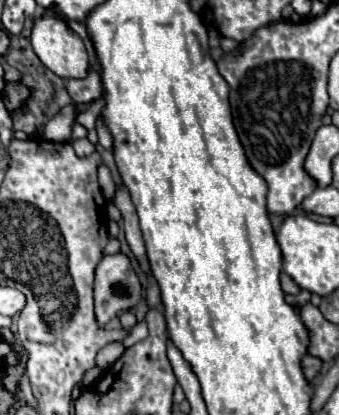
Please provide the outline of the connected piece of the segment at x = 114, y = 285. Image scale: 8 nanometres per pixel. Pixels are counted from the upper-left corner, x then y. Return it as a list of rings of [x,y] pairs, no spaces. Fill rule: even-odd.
[[[117,252],[103,256],[95,270],[95,316],[99,324],[107,324],[111,318],[115,318],[119,312],[133,310],[143,300],[143,288],[139,282],[139,276],[135,274],[131,260]]]

